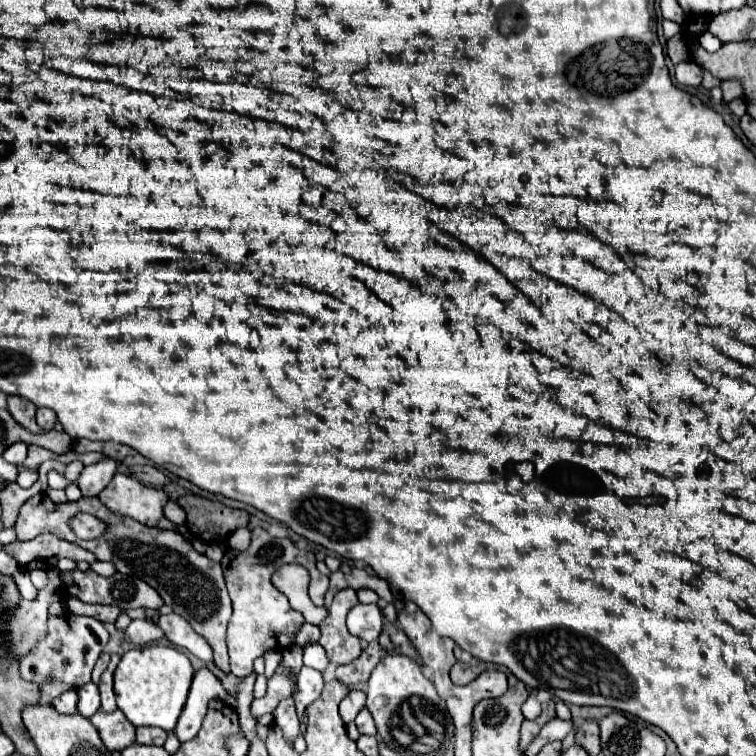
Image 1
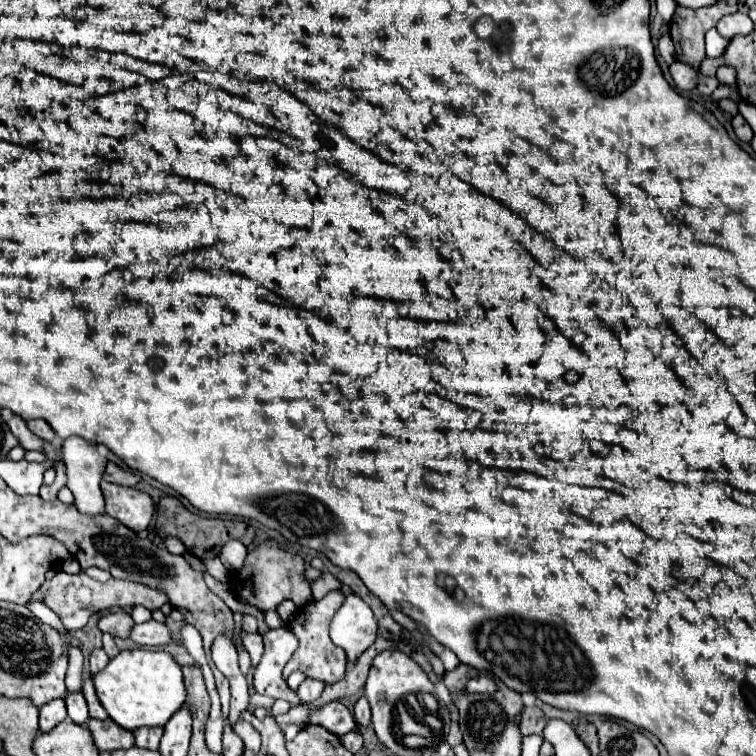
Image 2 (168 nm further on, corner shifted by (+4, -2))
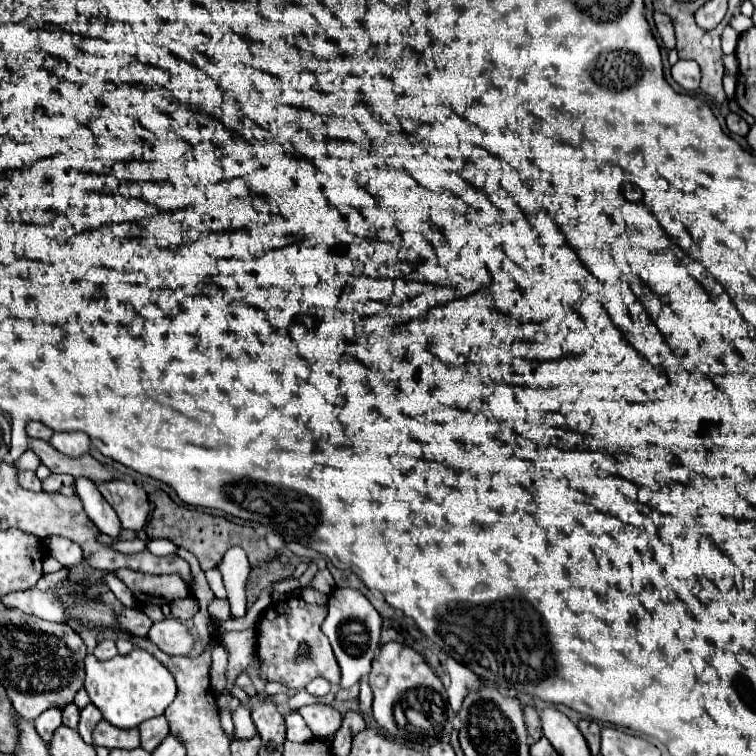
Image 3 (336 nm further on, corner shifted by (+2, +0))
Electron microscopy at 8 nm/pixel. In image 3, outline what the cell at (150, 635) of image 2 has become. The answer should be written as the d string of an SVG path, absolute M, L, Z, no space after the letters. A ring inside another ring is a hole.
M164 619L160 623L154 623L148 639L168 655L188 655L194 647L192 633L178 619Z

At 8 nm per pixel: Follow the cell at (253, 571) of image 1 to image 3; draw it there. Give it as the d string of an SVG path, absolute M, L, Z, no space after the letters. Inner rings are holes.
M238 707L238 711L232 715L232 721L234 721L234 739L252 739L256 735L256 727L252 725L252 717L246 707Z

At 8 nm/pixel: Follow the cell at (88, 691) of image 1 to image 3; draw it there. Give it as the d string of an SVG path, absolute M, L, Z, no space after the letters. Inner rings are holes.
M72 703L72 705L66 705L64 711L62 711L62 723L64 723L66 727L76 729L78 719L80 719L80 709L78 709L74 703Z

